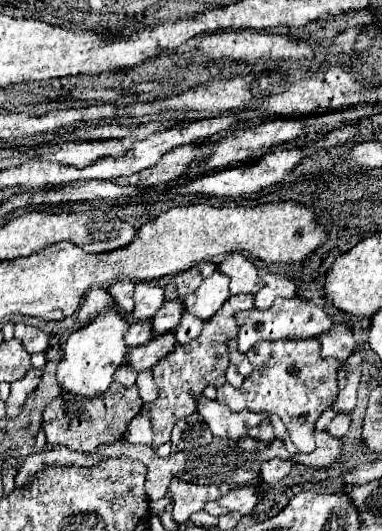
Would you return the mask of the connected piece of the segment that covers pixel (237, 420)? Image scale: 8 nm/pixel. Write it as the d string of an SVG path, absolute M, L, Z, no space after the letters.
M199 396L197 410L205 418L211 434L217 438L225 438L225 440L239 440L239 438L247 436L247 430L251 426L257 426L259 422L268 419L276 430L276 436L284 440L287 450L291 454L299 452L291 442L285 425L277 415L249 412L249 410L233 412L225 404L219 404L217 400L207 400L203 396Z

